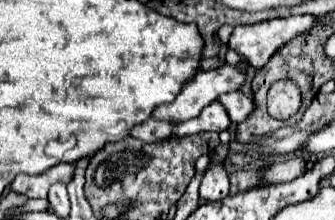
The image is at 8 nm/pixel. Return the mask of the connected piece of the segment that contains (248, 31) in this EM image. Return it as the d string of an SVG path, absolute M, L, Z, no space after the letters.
M293 16L237 26L227 46L243 56L251 68L261 68L267 64L277 48L301 34L301 30L309 30L309 26L315 26L315 22L317 16Z

